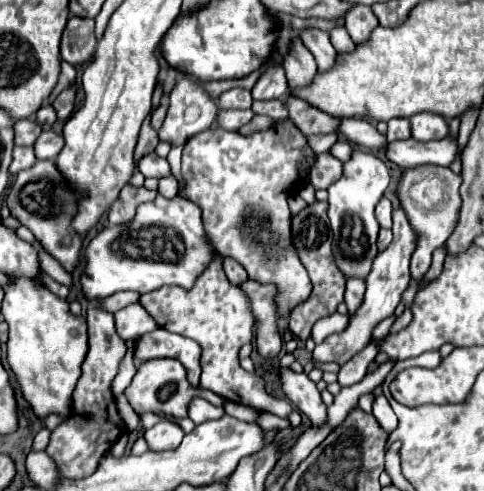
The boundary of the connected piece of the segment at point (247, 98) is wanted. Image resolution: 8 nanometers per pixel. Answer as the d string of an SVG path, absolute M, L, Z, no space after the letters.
M230 89L218 97L218 107L226 109L250 109L252 107L252 93L248 89Z

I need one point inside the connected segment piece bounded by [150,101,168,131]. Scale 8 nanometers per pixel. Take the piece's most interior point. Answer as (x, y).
(159, 113)

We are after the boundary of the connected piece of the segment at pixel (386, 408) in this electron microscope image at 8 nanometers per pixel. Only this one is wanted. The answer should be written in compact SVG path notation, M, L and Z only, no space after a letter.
M378 393L376 399L374 399L372 415L378 419L378 423L380 423L380 427L382 427L384 431L390 433L392 429L396 429L396 423L398 423L398 421L396 421L396 415L394 415L390 403L386 401L386 397L384 397L382 393Z

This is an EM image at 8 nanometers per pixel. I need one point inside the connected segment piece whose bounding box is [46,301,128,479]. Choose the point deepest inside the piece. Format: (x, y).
(77, 445)

